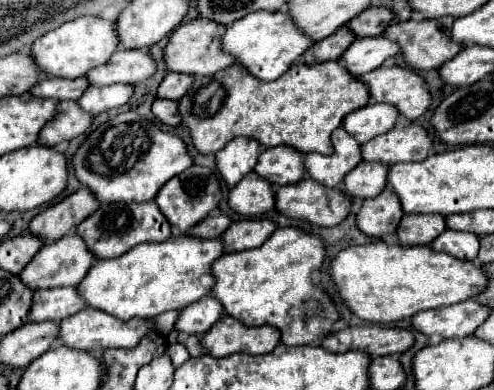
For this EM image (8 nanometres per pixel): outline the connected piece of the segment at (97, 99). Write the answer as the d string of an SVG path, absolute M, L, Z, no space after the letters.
M115 83L111 87L89 87L79 99L79 105L89 113L99 115L107 109L125 105L131 99L133 89L135 85L123 85L123 83Z

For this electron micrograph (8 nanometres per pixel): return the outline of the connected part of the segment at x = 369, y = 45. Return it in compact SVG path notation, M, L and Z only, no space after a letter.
M359 37L351 43L351 47L339 59L341 65L353 75L365 75L377 67L381 67L387 59L397 57L401 53L399 43L393 43L387 37Z

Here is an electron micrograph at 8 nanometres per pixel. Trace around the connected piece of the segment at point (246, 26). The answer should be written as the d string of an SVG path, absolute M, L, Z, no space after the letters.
M255 11L235 21L223 35L223 49L233 53L251 75L263 81L279 79L313 43L313 39L307 39L303 31L295 27L289 11Z

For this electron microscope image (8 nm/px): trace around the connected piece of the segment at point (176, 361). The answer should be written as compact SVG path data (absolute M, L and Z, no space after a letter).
M173 343L173 345L169 345L165 353L173 359L173 365L175 365L175 367L181 367L187 359L191 359L191 355L189 355L189 351L187 351L187 347L185 347L183 343Z

